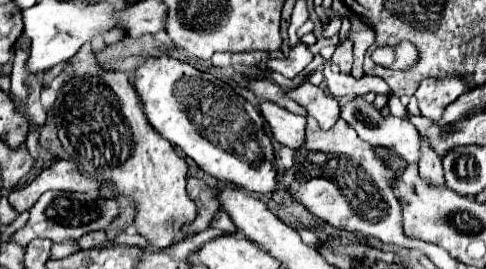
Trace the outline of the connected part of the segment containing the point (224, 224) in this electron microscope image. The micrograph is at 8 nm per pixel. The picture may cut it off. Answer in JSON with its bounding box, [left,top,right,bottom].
[211,208,236,232]

